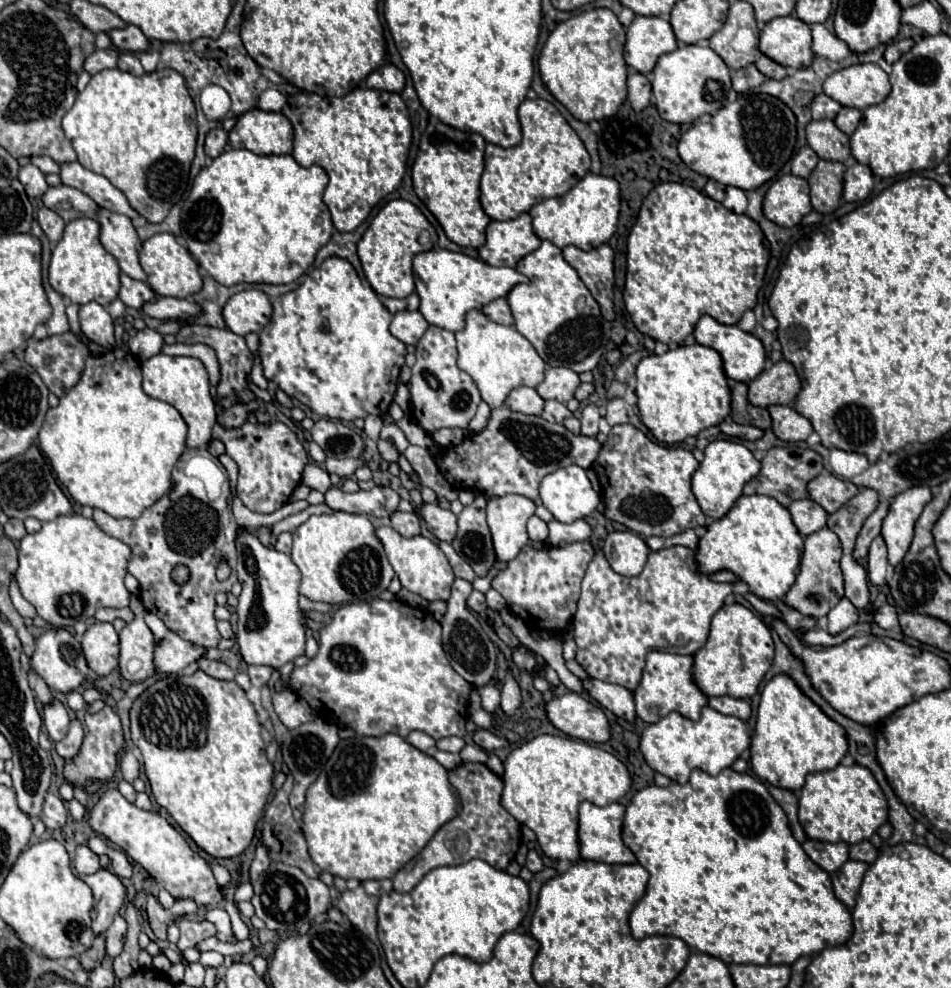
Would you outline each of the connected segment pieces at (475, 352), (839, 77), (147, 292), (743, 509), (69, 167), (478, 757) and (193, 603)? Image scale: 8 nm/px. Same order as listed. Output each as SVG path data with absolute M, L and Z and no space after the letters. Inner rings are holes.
M471 310L467 312L465 328L455 332L455 338L459 350L457 366L473 378L481 392L481 398L491 408L503 406L511 390L519 386L539 386L543 382L547 364L515 326L497 324L489 320L481 310Z
M855 64L833 72L825 80L823 92L829 98L835 98L841 106L865 110L867 106L883 102L891 92L891 84L881 66Z
M121 274L121 292L119 292L119 298L121 298L129 308L141 310L143 304L155 302L155 300L157 300L157 294L155 294L155 292L151 290L151 286L147 286L145 282L139 282L139 280L133 280L133 278Z
M741 496L723 518L707 526L705 536L699 540L697 562L701 572L713 574L731 570L745 580L751 592L763 600L781 600L793 586L801 562L803 538L791 520L791 514L771 496Z
M79 162L61 164L61 180L65 186L77 188L91 196L101 208L125 214L129 218L139 218L139 212L131 210L127 196L119 188L115 188L105 176L85 170Z
M467 744L459 754L461 754L463 762L481 762L481 764L487 762L487 752L475 744Z
M175 470L171 490L151 508L143 510L139 518L117 520L103 510L93 512L93 520L103 532L131 546L133 556L129 562L129 574L133 574L141 584L143 606L157 614L171 632L207 648L217 646L221 640L213 614L215 594L229 592L233 584L233 578L227 582L219 582L215 578L215 568L221 558L227 558L235 570L237 522L231 512L231 500L233 494L229 488L225 488L219 500L211 502L207 498L205 486L199 480L187 478L181 470ZM151 528L157 532L149 534ZM177 564L185 564L191 570L191 578L185 586L179 586L171 580L171 570Z

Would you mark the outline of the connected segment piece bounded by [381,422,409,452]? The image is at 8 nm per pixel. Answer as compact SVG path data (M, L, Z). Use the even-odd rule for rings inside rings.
M383 422L381 438L391 438L391 440L397 444L397 448L399 448L401 452L409 446L409 442L407 442L407 438L405 438L403 430L401 430L397 424L391 424L391 422Z

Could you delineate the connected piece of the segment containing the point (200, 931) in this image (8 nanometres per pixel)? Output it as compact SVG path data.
M181 918L177 922L179 930L181 930L181 938L177 942L177 948L179 950L185 950L185 948L191 948L195 946L197 942L209 938L209 936L215 936L215 926L209 922L209 920L203 920L203 922L197 922L193 918Z

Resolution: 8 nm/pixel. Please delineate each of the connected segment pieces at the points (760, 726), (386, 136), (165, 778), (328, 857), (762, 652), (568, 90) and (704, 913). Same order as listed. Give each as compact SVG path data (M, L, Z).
M787 674L773 676L763 692L757 710L757 724L751 742L751 768L773 786L799 790L811 772L831 770L847 754L847 732L831 720Z
M359 86L341 98L319 94L289 96L281 110L293 124L293 158L301 166L317 164L327 170L329 184L323 196L339 232L353 232L363 224L377 202L397 190L403 180L411 122L401 94Z
M197 670L191 676L171 674L149 686L131 708L131 740L143 754L145 774L159 806L215 858L239 856L253 840L257 822L271 792L273 764L267 760L261 724L253 704L237 682L217 680Z
M397 734L379 738L353 736L337 744L323 774L309 786L303 810L303 834L313 862L323 872L345 880L383 880L393 878L393 874L415 858L433 834L455 816L457 796L447 780L447 770L435 758L417 750Z
M725 604L711 620L711 634L707 644L695 654L693 680L705 696L733 696L751 698L773 664L773 638L767 624L743 604Z
M609 8L585 10L561 22L539 54L539 72L549 92L581 122L613 116L627 98L627 64L623 60L625 28Z
M727 768L727 770L719 772L717 776L709 776L703 770L693 770L687 784L671 782L665 788L649 786L649 788L637 792L625 812L623 842L635 852L639 864L651 874L645 896L637 902L637 906L633 908L633 912L629 916L629 926L631 926L631 932L635 938L645 938L651 934L675 936L675 938L681 938L689 948L711 954L715 958L723 958L723 962L727 962L727 964L793 964L801 956L819 954L821 950L825 950L829 946L841 946L853 934L851 912L847 906L843 906L843 902L839 902L835 898L829 872L825 872L821 866L817 866L805 854L801 844L791 834L789 820L787 820L783 808L775 802L773 796L771 796L771 808L769 808L767 786L759 778L753 778L747 772L741 774L741 772L735 772L733 768Z

